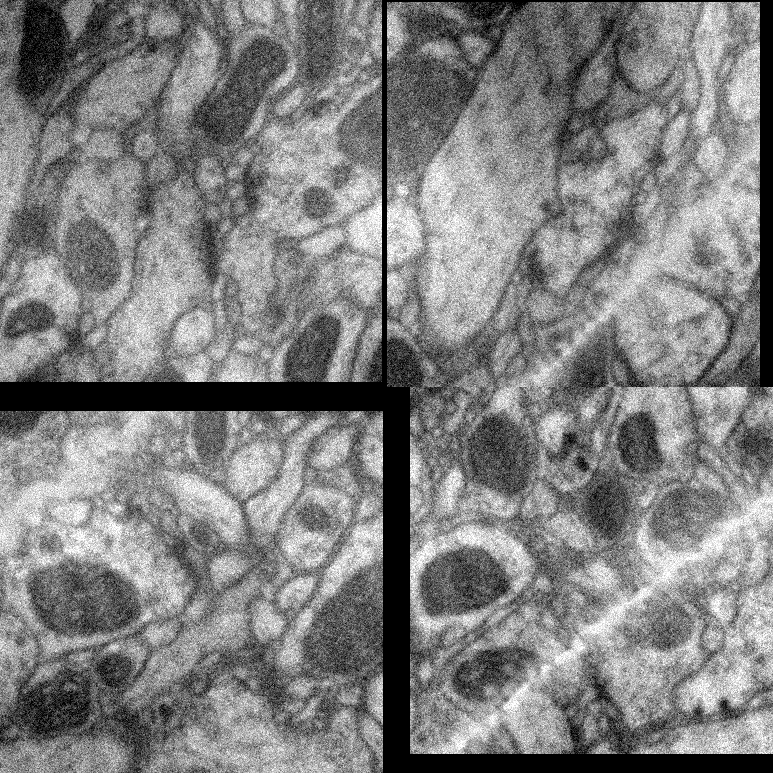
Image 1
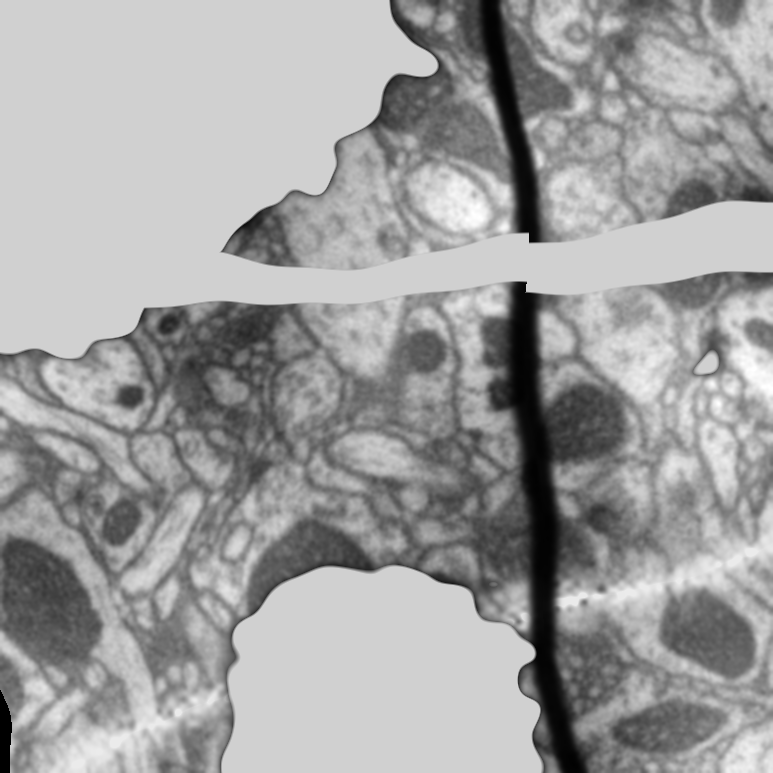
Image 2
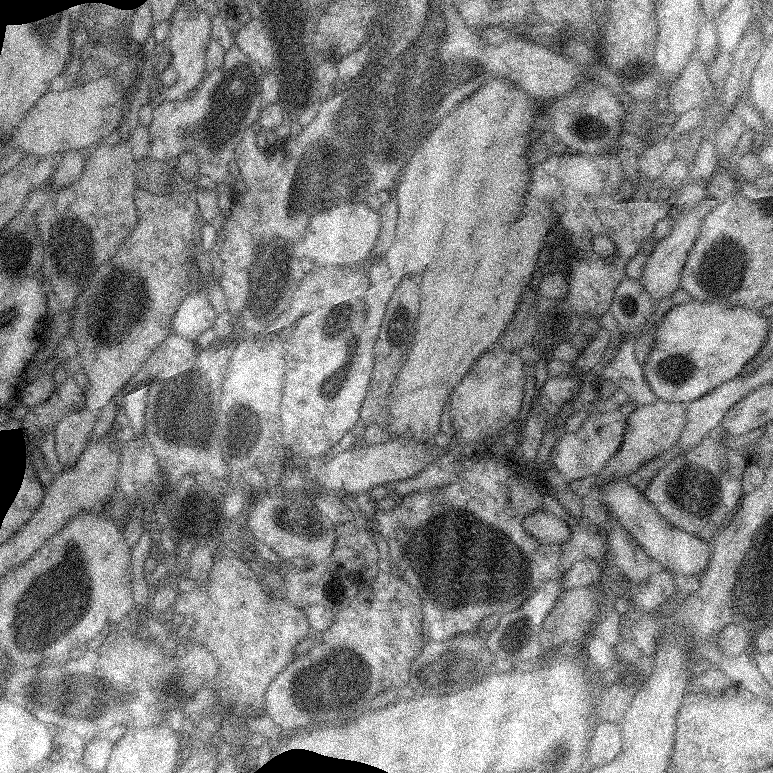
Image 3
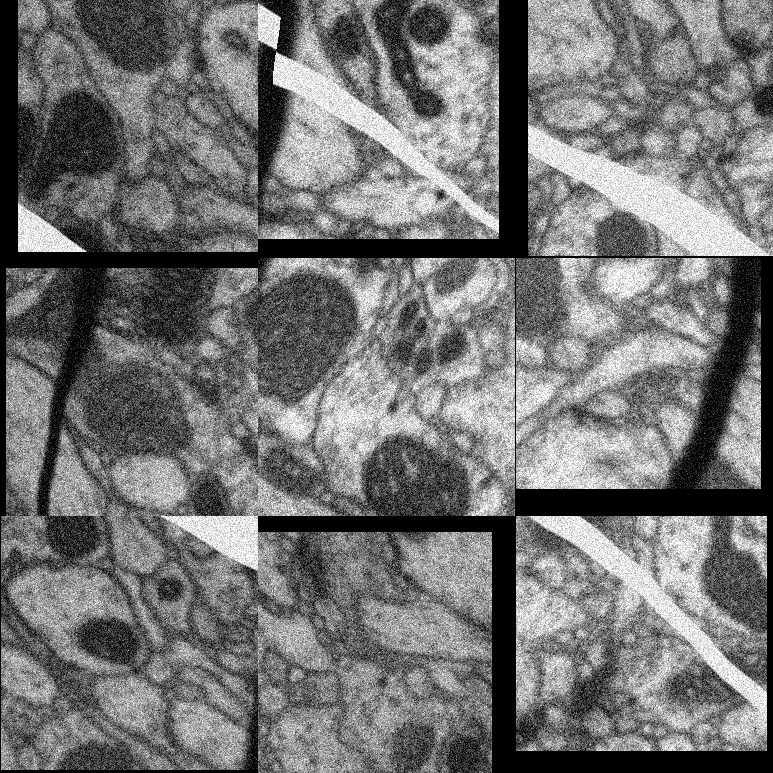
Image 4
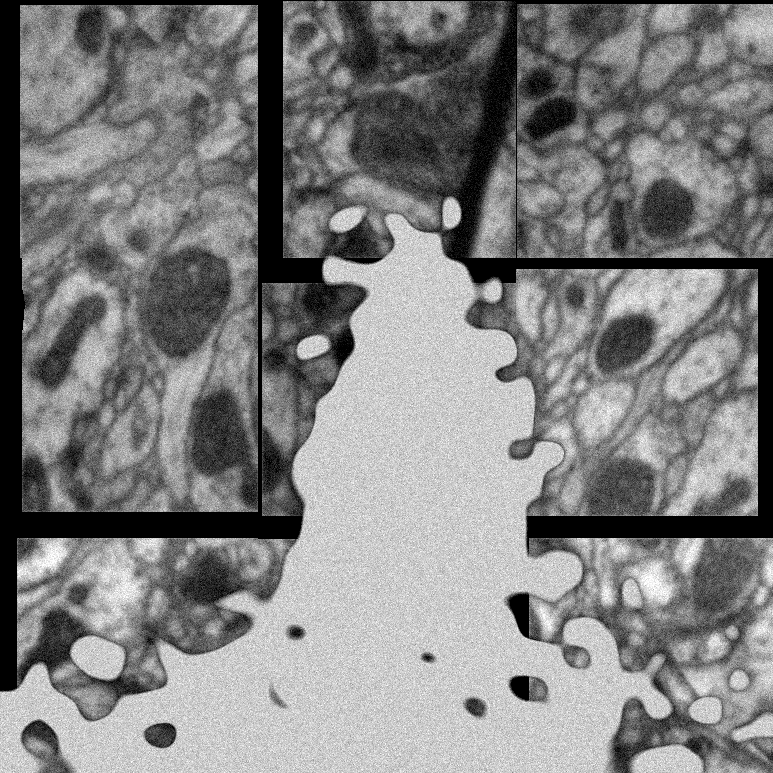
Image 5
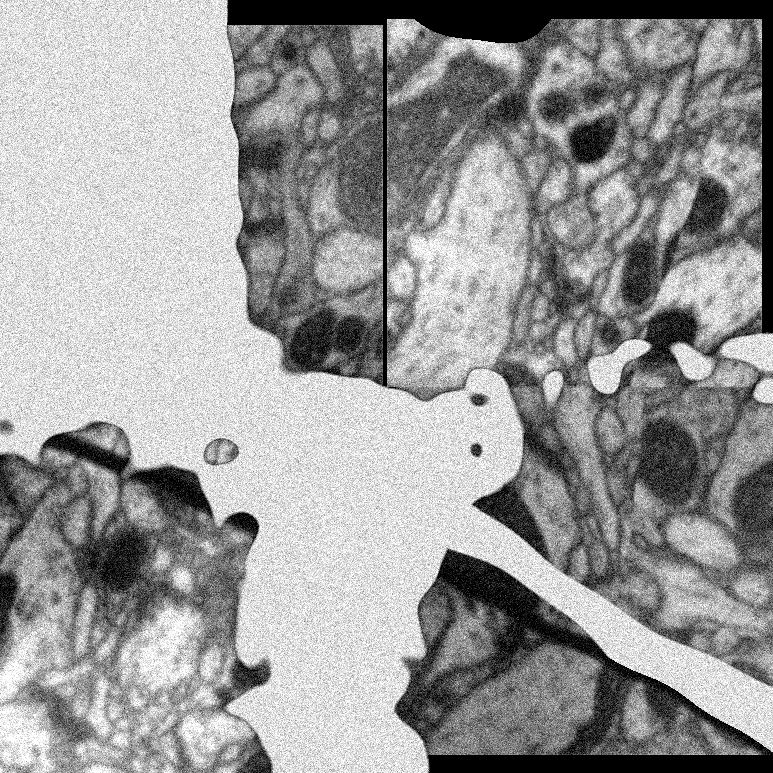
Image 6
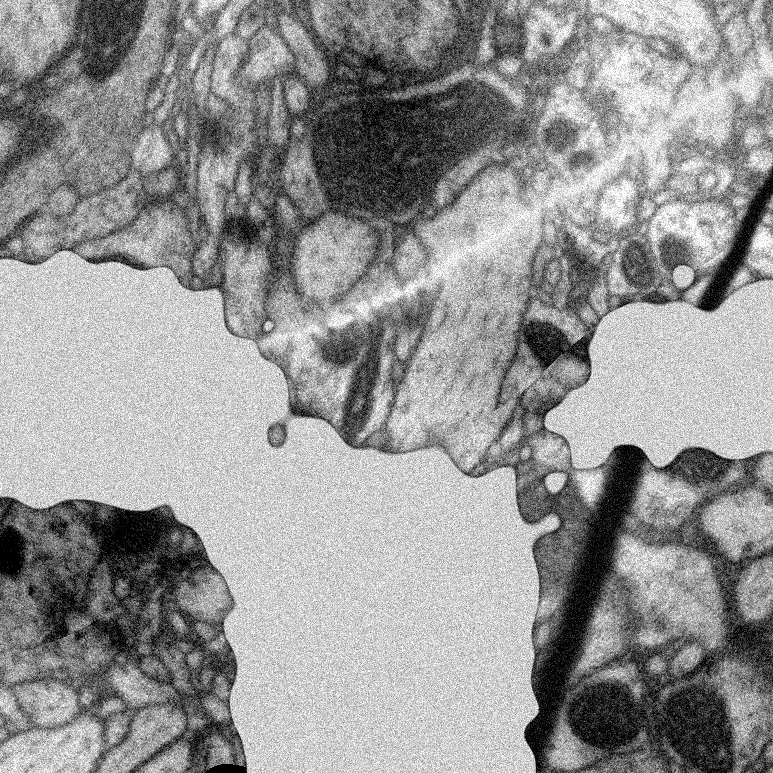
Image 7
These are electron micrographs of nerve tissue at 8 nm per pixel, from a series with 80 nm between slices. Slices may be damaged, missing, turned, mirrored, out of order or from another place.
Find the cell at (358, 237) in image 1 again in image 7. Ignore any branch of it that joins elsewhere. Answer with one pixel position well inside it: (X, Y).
(330, 256)

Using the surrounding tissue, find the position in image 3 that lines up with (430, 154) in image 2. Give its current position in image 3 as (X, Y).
(357, 194)

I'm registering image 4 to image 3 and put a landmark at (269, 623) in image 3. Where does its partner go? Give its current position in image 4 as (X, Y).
(489, 391)

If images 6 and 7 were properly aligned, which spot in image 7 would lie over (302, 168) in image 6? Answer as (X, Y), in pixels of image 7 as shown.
(274, 142)

